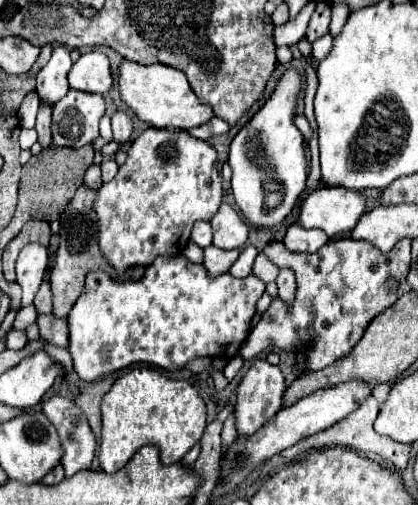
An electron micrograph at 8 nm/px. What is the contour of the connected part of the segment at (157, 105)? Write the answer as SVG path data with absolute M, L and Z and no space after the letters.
M125 61L121 65L121 79L119 79L121 99L123 103L145 123L161 129L191 129L209 123L215 115L211 105L201 103L193 93L187 77L183 71L167 67L167 65L141 65Z

